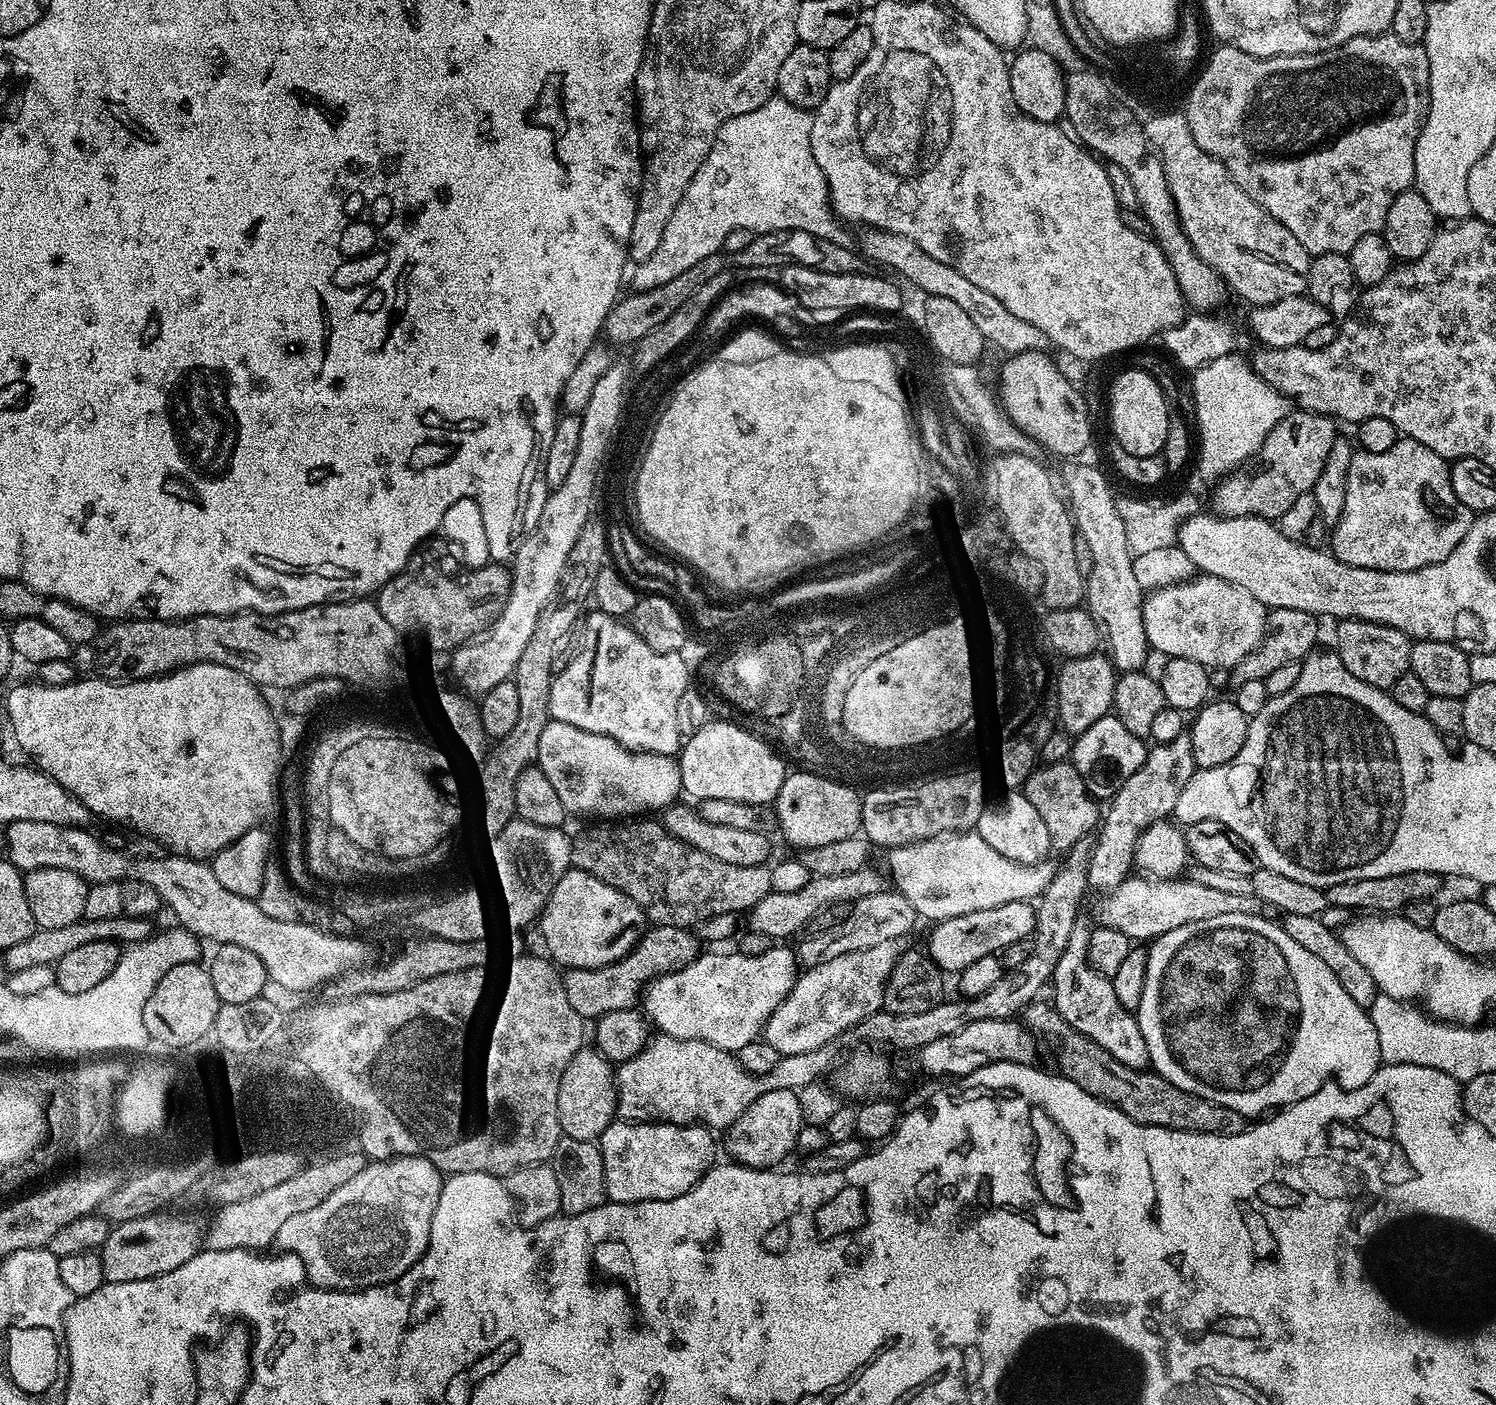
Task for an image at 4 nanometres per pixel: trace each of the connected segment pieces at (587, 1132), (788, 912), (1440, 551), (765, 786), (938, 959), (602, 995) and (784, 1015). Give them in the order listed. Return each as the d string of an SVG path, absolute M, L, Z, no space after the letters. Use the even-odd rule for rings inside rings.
M584 1046L568 1064L560 1083L560 1131L568 1140L599 1141L602 1133L614 1123L618 1116L616 1106L616 1072L611 1060L597 1052L595 1047Z
M863 868L854 874L838 874L831 878L818 878L813 876L808 879L800 890L791 891L790 894L768 892L758 906L749 908L746 913L748 925L747 931L761 932L770 937L774 942L784 942L787 936L792 936L796 931L807 929L810 918L822 910L826 910L831 904L853 905L856 901L866 898L870 894L878 894L885 891L886 884L880 881L878 873L872 868Z
M1400 438L1390 450L1382 450L1382 454L1353 451L1350 474L1346 478L1346 506L1342 506L1342 518L1331 529L1330 551L1350 566L1391 572L1418 570L1450 558L1450 550L1466 538L1473 519L1474 513L1462 506L1454 494L1449 461L1434 454L1434 450L1422 442Z
M713 718L702 730L683 741L678 753L680 766L680 787L685 793L693 796L693 801L699 802L706 798L730 798L730 802L754 802L755 804L772 804L786 775L786 767L780 759L781 753L774 750L767 739L761 738L747 727L739 728L731 719Z
M1027 900L1006 902L1006 906L994 906L990 910L974 910L974 914L962 914L958 918L941 920L928 936L926 955L945 974L959 974L970 962L978 958L995 956L1014 942L1029 939L1036 930L1036 909Z
M678 926L649 927L632 952L618 962L601 968L569 968L563 973L566 998L581 1018L599 1018L611 1012L635 1009L645 987L659 976L682 970L701 955L702 944L687 928Z
M900 940L890 942L878 942L878 946L870 946L866 950L854 950L854 954L842 954L839 958L830 958L830 962L822 962L813 968L804 968L797 975L796 984L790 990L790 994L780 1005L774 1014L770 1014L764 1023L762 1038L774 1050L778 1050L781 1056L793 1056L794 1054L806 1054L810 1050L818 1050L822 1046L833 1043L844 1031L855 1029L857 1024L868 1016L881 1011L884 1006L884 987L890 978L890 970L898 962L902 951Z

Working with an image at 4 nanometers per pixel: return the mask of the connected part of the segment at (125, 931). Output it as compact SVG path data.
M124 915L114 918L102 918L101 920L86 920L81 918L78 922L70 922L70 926L58 926L57 928L36 928L25 940L10 946L2 954L5 969L8 972L27 970L33 966L55 966L65 954L70 954L77 946L86 946L86 942L102 942L112 940L121 946L141 944L149 936L153 935L153 921L142 917L128 917Z

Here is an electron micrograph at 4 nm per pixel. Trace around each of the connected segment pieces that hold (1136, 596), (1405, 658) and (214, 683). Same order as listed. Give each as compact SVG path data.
M1068 462L1062 470L1063 487L1068 495L1068 504L1076 523L1079 537L1090 546L1090 561L1093 566L1091 577L1091 599L1087 602L1089 611L1096 616L1102 625L1115 667L1119 671L1141 671L1150 653L1150 645L1145 632L1143 603L1146 599L1145 589L1138 582L1133 570L1134 554L1129 546L1125 520L1121 516L1118 499L1107 478L1094 466L1080 464L1084 462Z
M1341 620L1336 627L1336 645L1334 651L1339 656L1342 666L1362 682L1375 688L1391 690L1394 682L1402 674L1410 671L1410 650L1413 641L1402 630L1394 630L1385 624L1366 620Z
M191 664L188 668L178 668L166 676L155 676L149 680L83 680L77 678L66 686L50 686L39 682L16 684L8 692L8 724L12 727L12 736L16 744L29 756L31 763L45 776L57 782L70 793L75 800L81 800L93 817L113 820L116 824L125 824L152 840L161 844L173 856L188 856L191 860L207 861L228 844L244 835L251 828L259 828L268 815L273 815L270 806L272 800L272 780L274 764L272 762L271 723L263 704L256 699L256 692L244 683L235 672L217 664Z

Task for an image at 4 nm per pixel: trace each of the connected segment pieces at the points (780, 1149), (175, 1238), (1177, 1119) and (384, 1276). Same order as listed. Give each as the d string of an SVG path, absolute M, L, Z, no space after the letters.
M770 1090L747 1108L746 1114L738 1118L726 1130L728 1152L733 1161L745 1168L775 1169L796 1148L799 1130L804 1124L802 1106L798 1106L796 1092L790 1090Z
M172 1210L157 1212L155 1216L134 1218L109 1227L106 1242L98 1250L104 1279L107 1283L138 1282L178 1270L182 1262L190 1262L201 1251L206 1228L192 1216L175 1216Z
M1033 1002L1024 1007L1022 1023L1041 1045L1052 1051L1056 1059L1055 1067L1059 1075L1070 1082L1082 1086L1086 1094L1112 1104L1126 1118L1134 1118L1134 1122L1142 1122L1146 1126L1162 1126L1170 1130L1183 1132L1201 1132L1202 1134L1218 1134L1229 1136L1244 1131L1246 1117L1238 1114L1238 1110L1230 1110L1230 1106L1222 1106L1213 1100L1198 1098L1198 1094L1190 1094L1186 1090L1178 1090L1174 1082L1166 1082L1157 1072L1143 1068L1122 1066L1118 1058L1106 1054L1098 1042L1090 1042L1086 1034L1078 1034L1062 1014L1051 1003Z
M402 1156L390 1160L373 1160L365 1163L364 1169L358 1174L354 1174L354 1178L350 1178L350 1182L338 1186L338 1190L334 1190L334 1194L330 1194L330 1198L326 1198L326 1202L322 1202L318 1206L314 1206L314 1210L306 1210L303 1214L296 1214L294 1218L282 1226L282 1230L278 1230L274 1241L275 1247L280 1252L293 1252L302 1262L304 1267L303 1273L307 1283L314 1288L329 1288L331 1292L359 1292L361 1288L379 1288L381 1286L391 1285L399 1280L402 1274L406 1274L406 1270L413 1268L420 1257L424 1255L424 1251L428 1249L430 1242L430 1224L434 1222L434 1208L438 1206L438 1194L442 1194L442 1186L445 1177L440 1169L428 1160L420 1156Z

